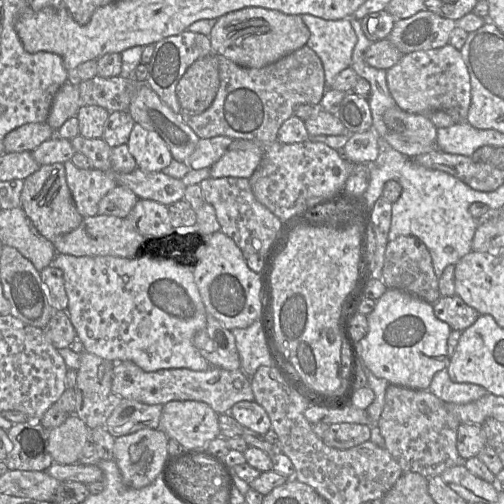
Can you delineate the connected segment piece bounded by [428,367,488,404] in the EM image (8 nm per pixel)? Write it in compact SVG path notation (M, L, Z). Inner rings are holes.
M448 367L434 375L428 391L445 403L454 404L467 404L488 394L488 391L482 386L452 382L448 374Z

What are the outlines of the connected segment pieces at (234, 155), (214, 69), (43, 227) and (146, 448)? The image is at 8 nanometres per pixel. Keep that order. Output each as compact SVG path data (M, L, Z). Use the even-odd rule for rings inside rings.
M257 145L246 150L227 150L210 167L210 178L238 177L249 179L264 154L264 146Z
M214 54L196 60L176 86L182 113L198 115L213 102L219 88L218 62Z
M63 163L40 166L23 180L21 208L35 229L49 241L76 229L83 220L77 211L66 181Z
M142 429L115 438L113 460L125 486L140 489L162 476L169 456L168 440L159 429Z

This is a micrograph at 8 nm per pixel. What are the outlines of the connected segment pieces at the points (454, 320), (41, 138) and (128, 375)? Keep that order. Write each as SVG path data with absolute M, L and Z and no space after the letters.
M459 296L443 297L433 304L435 316L446 322L452 330L464 331L473 325L480 314L468 306Z
M47 122L24 124L4 137L4 153L32 152L41 143L52 138L55 132Z
M131 361L114 362L112 391L122 399L135 400L147 405L164 405L170 401L198 401L209 405L218 415L229 413L234 404L240 401L254 401L250 377L242 370L227 371L210 366L206 371L193 371L184 368L162 369L156 372L145 372Z

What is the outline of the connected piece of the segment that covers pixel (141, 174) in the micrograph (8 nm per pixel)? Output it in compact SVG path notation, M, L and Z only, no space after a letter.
M136 167L130 173L113 172L117 186L126 186L139 199L148 199L169 206L184 197L186 186L181 179L160 172L145 172Z

